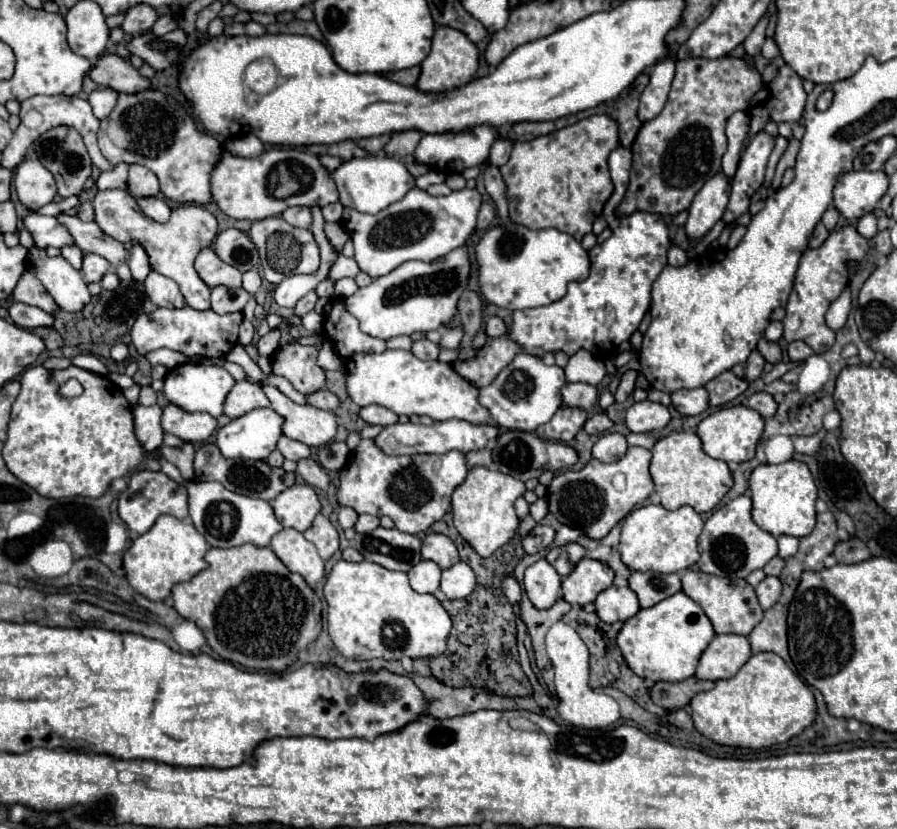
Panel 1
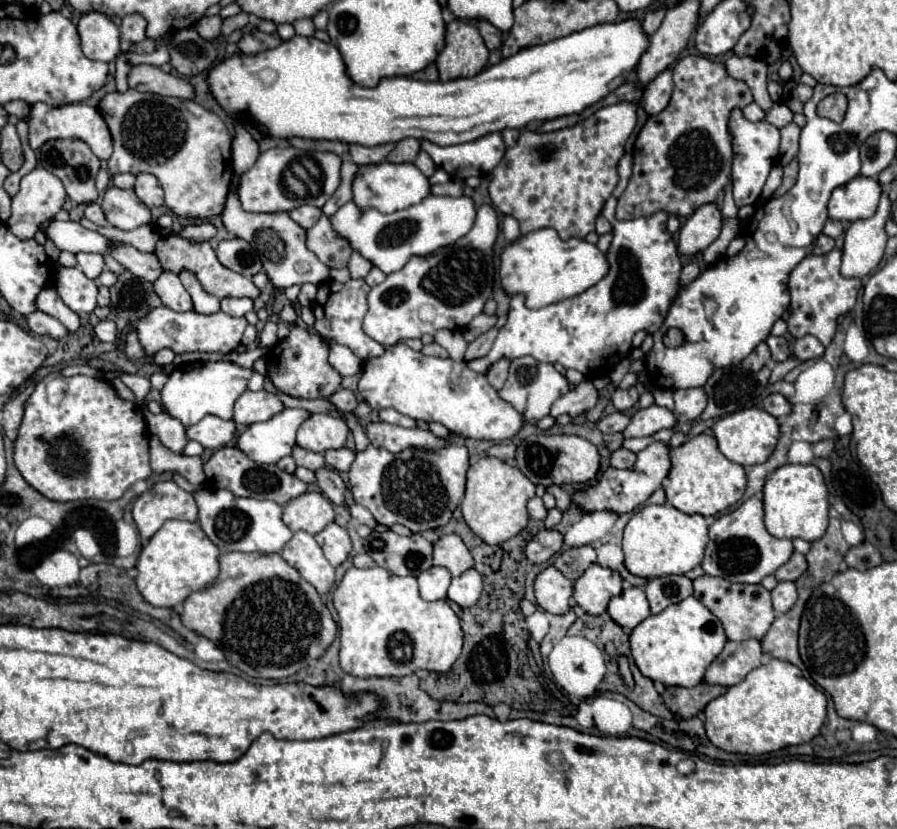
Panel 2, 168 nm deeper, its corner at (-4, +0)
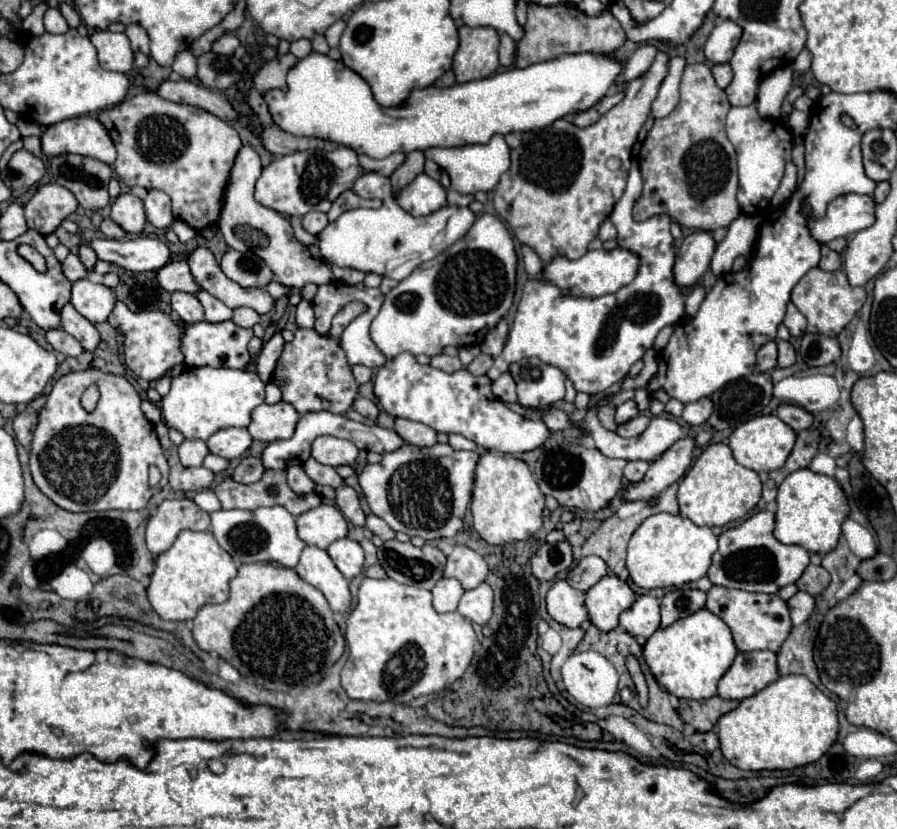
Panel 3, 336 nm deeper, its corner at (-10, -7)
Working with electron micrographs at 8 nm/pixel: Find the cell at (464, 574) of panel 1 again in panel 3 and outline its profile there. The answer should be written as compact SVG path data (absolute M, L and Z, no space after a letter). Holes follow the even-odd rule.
M483 582L479 588L467 590L459 602L459 610L461 616L465 616L467 620L485 626L487 620L493 614L493 590L487 582Z

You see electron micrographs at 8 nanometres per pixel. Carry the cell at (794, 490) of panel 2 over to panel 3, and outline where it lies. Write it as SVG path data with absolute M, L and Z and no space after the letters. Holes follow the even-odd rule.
M801 468L791 472L779 486L775 538L781 544L797 544L809 552L817 552L823 556L837 546L841 524L847 516L849 504L839 482L831 476L815 474L809 468Z

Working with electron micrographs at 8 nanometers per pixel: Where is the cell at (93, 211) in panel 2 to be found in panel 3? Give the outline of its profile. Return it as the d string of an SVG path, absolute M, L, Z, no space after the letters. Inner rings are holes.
M111 218L103 220L101 226L99 226L99 230L101 230L103 236L107 236L107 238L111 238L111 240L123 240L123 238L127 236L127 232L125 232L119 224L115 224Z

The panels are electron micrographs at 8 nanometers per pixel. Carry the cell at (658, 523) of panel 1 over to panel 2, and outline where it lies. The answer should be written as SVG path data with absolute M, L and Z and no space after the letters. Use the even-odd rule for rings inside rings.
M669 503L647 505L637 511L623 535L625 567L643 579L661 575L683 575L703 561L703 551L709 541L708 526L703 515L687 515Z

